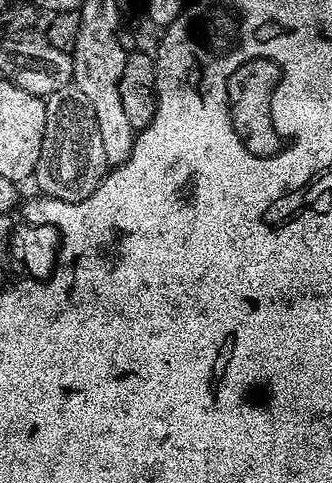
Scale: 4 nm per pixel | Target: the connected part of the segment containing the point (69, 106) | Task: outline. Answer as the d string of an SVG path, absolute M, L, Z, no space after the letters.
M67 85L59 88L59 92L49 95L45 99L45 111L47 112L47 128L43 132L43 148L39 148L39 164L35 164L35 172L32 181L42 195L47 198L58 198L64 202L82 202L99 188L107 171L110 169L107 156L103 153L103 139L99 132L99 120L95 120L95 108L91 108L91 100L79 92L75 85Z

